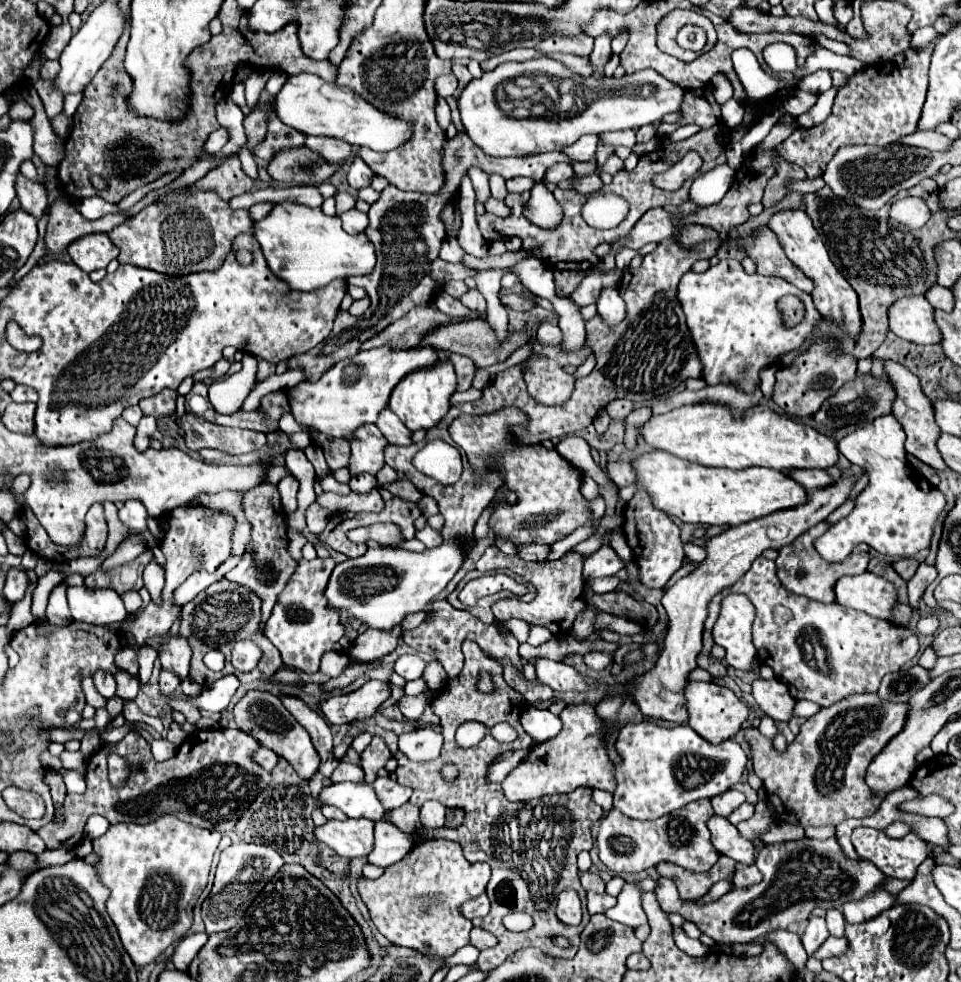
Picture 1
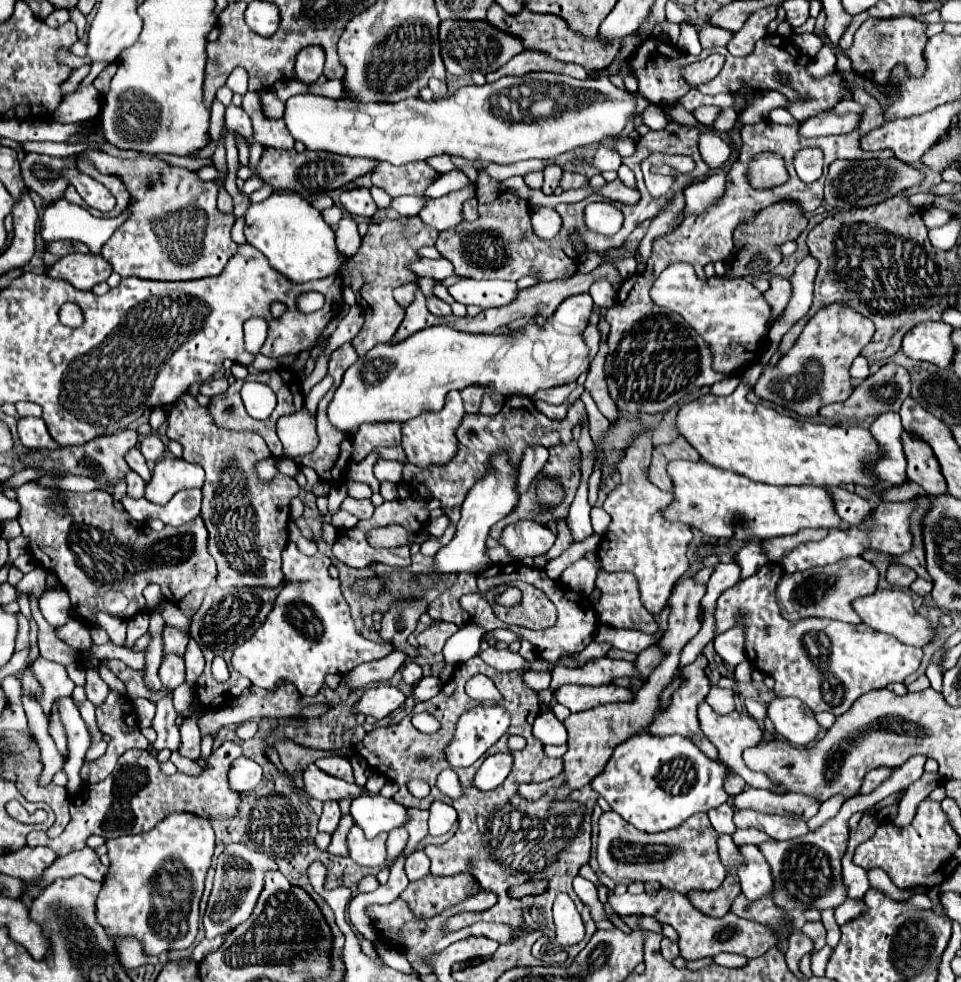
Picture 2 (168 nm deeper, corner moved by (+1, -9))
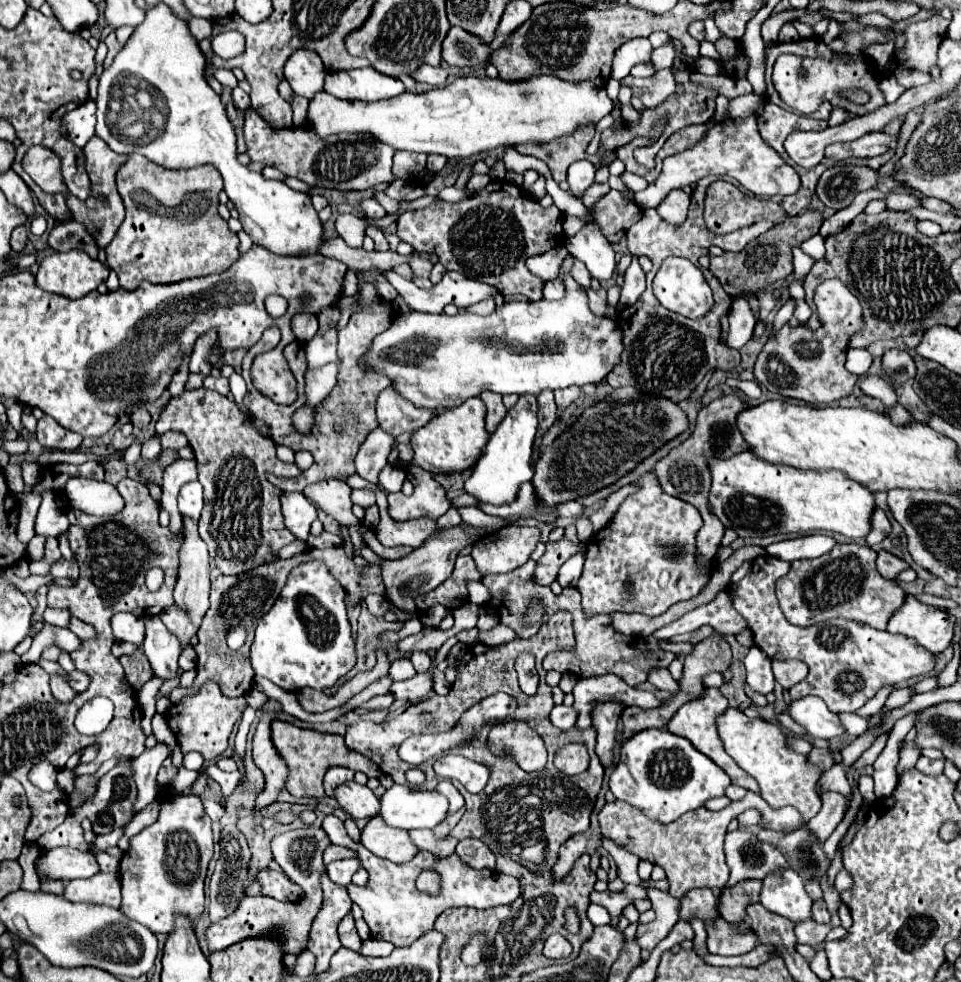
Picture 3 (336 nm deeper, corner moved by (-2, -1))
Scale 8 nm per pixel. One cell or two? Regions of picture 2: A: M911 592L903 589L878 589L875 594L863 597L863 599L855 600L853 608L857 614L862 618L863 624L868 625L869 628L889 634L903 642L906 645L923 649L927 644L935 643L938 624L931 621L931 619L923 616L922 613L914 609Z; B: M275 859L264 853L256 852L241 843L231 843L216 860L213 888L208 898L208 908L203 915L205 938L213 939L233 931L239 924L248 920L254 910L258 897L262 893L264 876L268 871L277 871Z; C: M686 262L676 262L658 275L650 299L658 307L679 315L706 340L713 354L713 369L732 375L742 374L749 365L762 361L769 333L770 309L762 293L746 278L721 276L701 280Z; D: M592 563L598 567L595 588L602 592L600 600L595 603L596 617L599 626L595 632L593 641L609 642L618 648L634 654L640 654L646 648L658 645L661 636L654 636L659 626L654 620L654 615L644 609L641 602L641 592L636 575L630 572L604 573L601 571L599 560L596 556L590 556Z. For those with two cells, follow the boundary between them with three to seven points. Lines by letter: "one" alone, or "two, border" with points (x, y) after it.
A: one
B: one
C: one
D: two, border (599, 623), (605, 623), (617, 628), (639, 629), (653, 634)

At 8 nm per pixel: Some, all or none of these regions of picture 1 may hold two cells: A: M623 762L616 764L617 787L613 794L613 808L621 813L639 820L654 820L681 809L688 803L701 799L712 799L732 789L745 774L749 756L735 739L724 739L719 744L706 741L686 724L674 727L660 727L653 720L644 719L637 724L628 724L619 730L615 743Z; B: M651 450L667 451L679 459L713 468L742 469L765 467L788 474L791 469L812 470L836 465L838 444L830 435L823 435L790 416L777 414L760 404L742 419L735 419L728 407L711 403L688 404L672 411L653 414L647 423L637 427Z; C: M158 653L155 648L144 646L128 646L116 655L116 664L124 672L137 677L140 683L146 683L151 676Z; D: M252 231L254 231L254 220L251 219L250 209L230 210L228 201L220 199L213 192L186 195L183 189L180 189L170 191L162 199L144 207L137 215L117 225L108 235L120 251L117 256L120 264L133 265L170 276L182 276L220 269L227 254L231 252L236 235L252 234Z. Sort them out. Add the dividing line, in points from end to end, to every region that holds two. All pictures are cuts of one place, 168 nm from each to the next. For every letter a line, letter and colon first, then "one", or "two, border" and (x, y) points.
A: one
B: one
C: two, border (133, 646), (137, 652), (139, 666), (137, 676)
D: one

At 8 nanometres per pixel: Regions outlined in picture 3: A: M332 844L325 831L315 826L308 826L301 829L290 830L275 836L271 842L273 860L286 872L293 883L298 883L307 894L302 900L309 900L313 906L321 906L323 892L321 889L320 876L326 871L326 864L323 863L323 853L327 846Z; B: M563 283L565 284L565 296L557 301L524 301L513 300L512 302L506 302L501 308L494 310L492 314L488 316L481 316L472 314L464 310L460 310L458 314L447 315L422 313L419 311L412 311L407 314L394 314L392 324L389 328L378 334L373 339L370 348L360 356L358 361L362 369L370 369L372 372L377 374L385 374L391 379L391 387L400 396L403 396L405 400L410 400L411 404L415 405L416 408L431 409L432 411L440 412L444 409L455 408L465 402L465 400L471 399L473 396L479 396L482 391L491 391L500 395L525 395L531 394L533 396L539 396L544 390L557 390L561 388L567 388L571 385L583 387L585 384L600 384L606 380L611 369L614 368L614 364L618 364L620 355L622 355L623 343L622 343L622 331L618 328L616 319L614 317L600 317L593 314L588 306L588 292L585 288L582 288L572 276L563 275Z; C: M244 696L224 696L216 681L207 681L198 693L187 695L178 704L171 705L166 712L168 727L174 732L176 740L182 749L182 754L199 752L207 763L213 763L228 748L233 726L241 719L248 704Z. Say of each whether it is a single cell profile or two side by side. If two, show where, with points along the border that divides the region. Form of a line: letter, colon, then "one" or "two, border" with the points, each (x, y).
A: one
B: one
C: one

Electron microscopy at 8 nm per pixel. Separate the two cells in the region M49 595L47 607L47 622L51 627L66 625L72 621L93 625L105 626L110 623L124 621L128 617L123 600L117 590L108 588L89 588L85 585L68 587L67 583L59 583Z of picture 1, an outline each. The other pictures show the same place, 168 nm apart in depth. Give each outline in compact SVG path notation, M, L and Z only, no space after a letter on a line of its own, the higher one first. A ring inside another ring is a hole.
M61 582L57 587L52 589L51 595L49 595L46 619L51 627L62 626L72 622L72 617L66 602L67 588L67 583Z
M85 585L68 587L66 602L72 621L105 626L124 621L128 617L123 600L117 590L89 588Z

